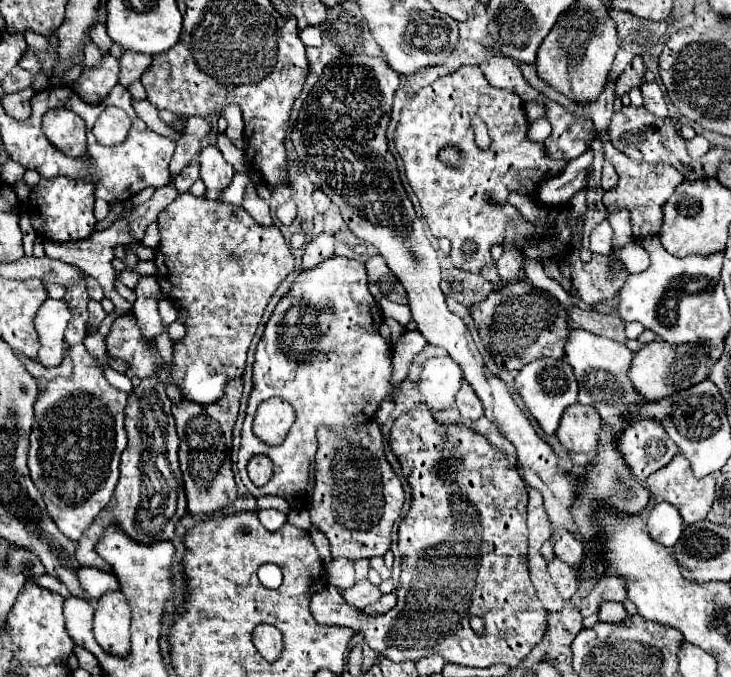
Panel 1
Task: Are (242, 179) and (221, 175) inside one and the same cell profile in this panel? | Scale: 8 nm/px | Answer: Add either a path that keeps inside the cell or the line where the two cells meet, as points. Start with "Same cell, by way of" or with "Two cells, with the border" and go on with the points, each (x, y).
Two cells, with the border (221, 201), (220, 192), (224, 191), (226, 189), (226, 186), (229, 186), (232, 183), (235, 173)

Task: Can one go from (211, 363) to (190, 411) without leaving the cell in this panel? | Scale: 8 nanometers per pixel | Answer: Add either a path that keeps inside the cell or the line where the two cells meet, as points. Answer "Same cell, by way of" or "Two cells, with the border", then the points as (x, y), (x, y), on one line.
Two cells, with the border (181, 397), (187, 398), (192, 402), (198, 402), (198, 404), (213, 404), (214, 402), (216, 402)

